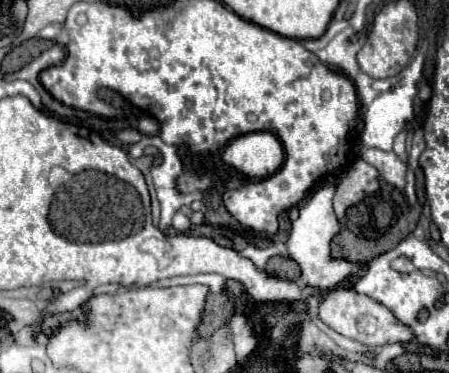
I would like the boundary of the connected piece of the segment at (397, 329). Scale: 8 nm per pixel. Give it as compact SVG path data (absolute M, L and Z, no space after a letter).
M335 288L327 294L323 294L321 302L319 302L319 320L323 324L327 324L331 330L335 330L335 332L339 332L339 334L343 334L355 342L361 342L365 346L409 342L413 338L411 330L407 326L403 326L401 322L397 322L385 306L377 304L375 300L371 300L363 294L357 294L351 288Z

